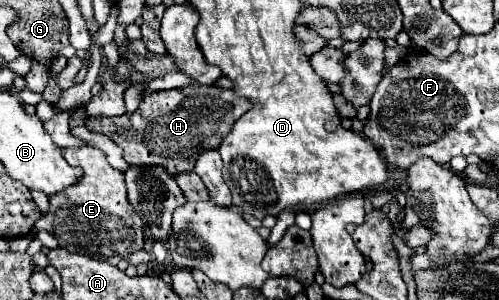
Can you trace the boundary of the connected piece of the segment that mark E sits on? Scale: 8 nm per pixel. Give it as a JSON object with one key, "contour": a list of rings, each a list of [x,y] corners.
{"contour":[[[93,146],[63,148],[63,156],[69,164],[83,168],[83,178],[81,182],[77,182],[77,186],[71,186],[69,190],[63,190],[61,194],[51,198],[51,208],[35,224],[35,230],[51,232],[57,238],[59,246],[65,250],[73,250],[77,254],[107,260],[113,264],[127,260],[133,252],[139,252],[145,242],[145,222],[127,198],[123,172],[111,168],[105,154]]]}

